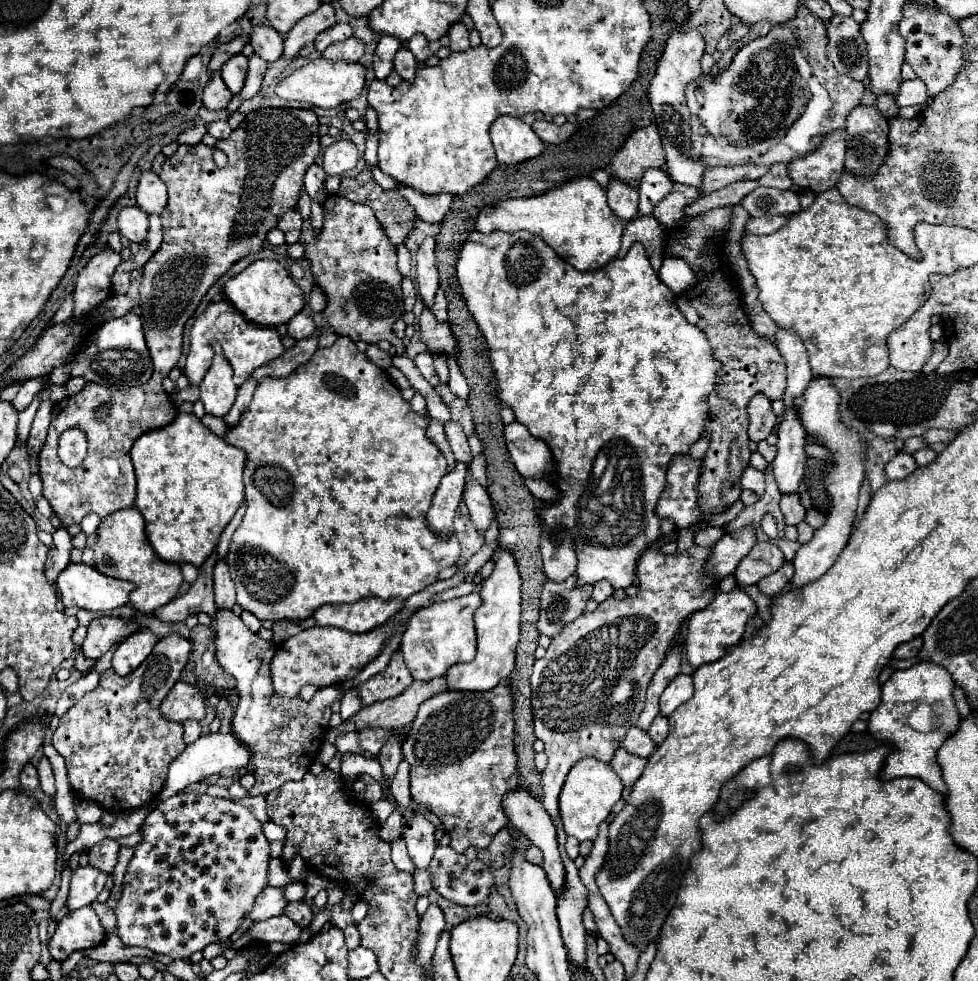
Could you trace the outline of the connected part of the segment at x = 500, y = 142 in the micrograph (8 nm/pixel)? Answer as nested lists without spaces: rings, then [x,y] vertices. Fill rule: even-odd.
[[[498,116],[490,126],[490,138],[500,164],[518,164],[544,150],[532,126],[516,116]]]

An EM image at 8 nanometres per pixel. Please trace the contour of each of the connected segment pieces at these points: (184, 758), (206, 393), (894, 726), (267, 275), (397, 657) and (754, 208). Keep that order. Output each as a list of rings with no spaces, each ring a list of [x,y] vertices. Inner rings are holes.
[[[220,732],[206,734],[198,738],[194,744],[188,744],[186,750],[170,764],[166,784],[156,800],[164,802],[174,794],[182,792],[188,784],[200,782],[212,774],[220,774],[230,768],[244,768],[248,766],[248,762],[250,762],[250,752],[240,744],[240,740],[234,734],[220,734]]]
[[[218,352],[200,384],[200,400],[204,402],[208,414],[226,416],[236,400],[236,392],[238,388],[232,382],[230,362],[222,356],[222,352]]]
[[[918,662],[906,670],[894,670],[892,676],[884,682],[882,686],[882,702],[878,704],[876,710],[870,712],[867,721],[867,731],[872,732],[876,738],[882,738],[886,742],[892,742],[896,746],[896,752],[886,758],[884,768],[882,768],[882,780],[890,780],[896,776],[914,776],[920,780],[926,780],[926,784],[934,790],[938,790],[942,796],[948,794],[946,784],[942,782],[942,772],[936,762],[936,752],[946,740],[948,732],[954,732],[954,726],[960,722],[960,714],[954,706],[952,698],[952,688],[954,680],[946,672],[946,668],[934,664],[934,662]],[[918,704],[930,704],[932,710],[942,718],[940,726],[936,726],[930,732],[918,732],[908,724],[910,712]]]
[[[256,260],[238,276],[230,278],[224,284],[224,298],[234,304],[234,308],[238,308],[246,320],[264,326],[286,324],[304,306],[304,292],[296,286],[288,270],[276,260]]]
[[[394,652],[390,664],[386,666],[386,670],[378,672],[376,676],[372,676],[368,682],[356,686],[362,698],[362,704],[372,704],[384,698],[394,698],[398,694],[404,692],[404,688],[408,688],[412,684],[412,676],[408,672],[408,668],[404,666],[402,654]]]
[[[758,186],[740,202],[750,216],[774,216],[774,214],[796,214],[800,210],[798,194],[792,190],[764,188]]]

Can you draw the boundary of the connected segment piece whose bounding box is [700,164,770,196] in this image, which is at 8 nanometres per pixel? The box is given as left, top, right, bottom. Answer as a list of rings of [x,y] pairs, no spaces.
[[[746,164],[746,166],[716,166],[716,168],[708,168],[704,172],[702,178],[702,188],[700,188],[700,196],[708,196],[714,190],[720,190],[728,184],[740,182],[740,180],[758,180],[760,176],[764,176],[770,168],[766,166],[754,166],[754,164]]]

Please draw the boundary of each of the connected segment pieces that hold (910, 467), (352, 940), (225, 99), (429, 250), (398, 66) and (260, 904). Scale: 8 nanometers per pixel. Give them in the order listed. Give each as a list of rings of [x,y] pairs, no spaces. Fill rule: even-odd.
[[[898,452],[888,464],[886,464],[886,474],[890,480],[904,480],[908,478],[914,470],[916,470],[916,460],[914,456],[906,454],[906,452]]]
[[[352,924],[346,926],[344,934],[346,934],[346,948],[348,950],[354,950],[354,948],[360,946],[360,932],[358,932],[356,926],[352,926]]]
[[[216,72],[212,76],[212,80],[208,82],[208,86],[204,88],[204,106],[208,110],[220,110],[220,108],[226,108],[228,102],[232,100],[232,92],[228,90],[228,86],[224,84],[224,80],[220,78],[220,74]]]
[[[426,238],[416,254],[416,282],[418,294],[426,306],[434,304],[434,294],[438,290],[438,268],[434,256],[434,238]]]
[[[402,46],[402,48],[396,52],[396,58],[394,58],[394,70],[402,76],[402,80],[412,82],[412,80],[414,80],[416,66],[418,66],[418,62],[416,62],[414,54],[410,52],[410,48]]]
[[[268,886],[260,892],[258,900],[254,902],[252,912],[246,914],[246,920],[248,922],[262,922],[272,916],[280,916],[284,912],[284,906],[286,906],[286,898],[284,898],[282,890]]]

